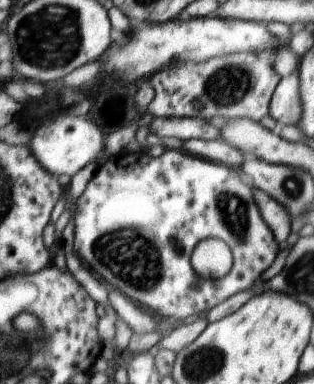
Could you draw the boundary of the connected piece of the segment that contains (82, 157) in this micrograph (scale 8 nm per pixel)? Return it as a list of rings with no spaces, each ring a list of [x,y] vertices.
[[[61,113],[55,115],[47,123],[37,126],[28,146],[36,155],[36,159],[40,161],[40,165],[44,166],[44,169],[55,174],[56,177],[58,175],[72,177],[90,163],[99,166],[110,159],[110,155],[103,155],[105,142],[106,137],[104,134],[102,135],[101,127],[89,116],[76,117],[76,115]]]

